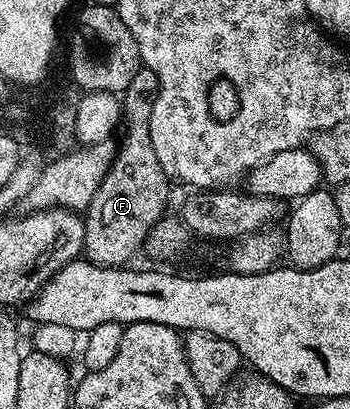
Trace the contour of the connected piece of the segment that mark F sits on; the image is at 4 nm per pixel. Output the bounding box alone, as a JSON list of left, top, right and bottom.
[83,68,169,267]

